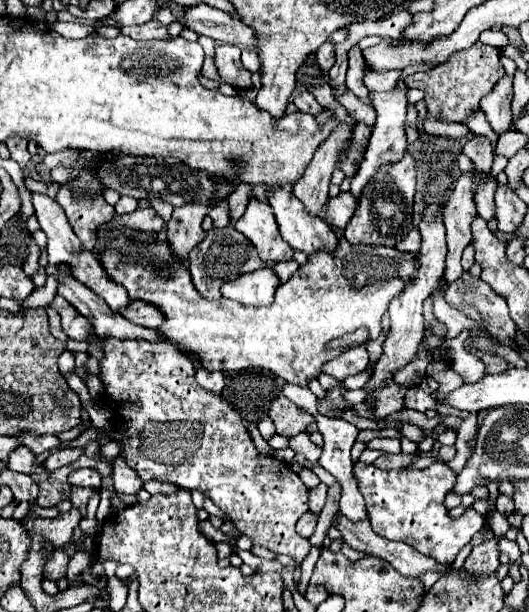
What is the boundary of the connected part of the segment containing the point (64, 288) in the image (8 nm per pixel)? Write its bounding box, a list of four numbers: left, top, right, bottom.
[47,267,171,343]

